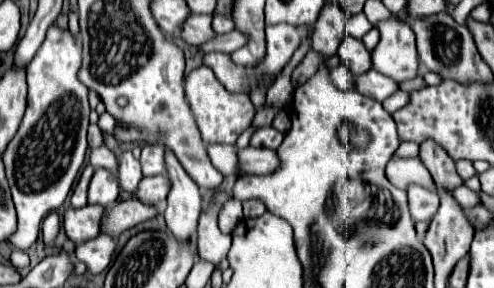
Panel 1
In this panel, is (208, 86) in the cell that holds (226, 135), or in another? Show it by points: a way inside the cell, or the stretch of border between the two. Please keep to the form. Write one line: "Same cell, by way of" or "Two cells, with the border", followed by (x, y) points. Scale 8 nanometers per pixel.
Same cell, by way of (225, 130), (217, 112)

